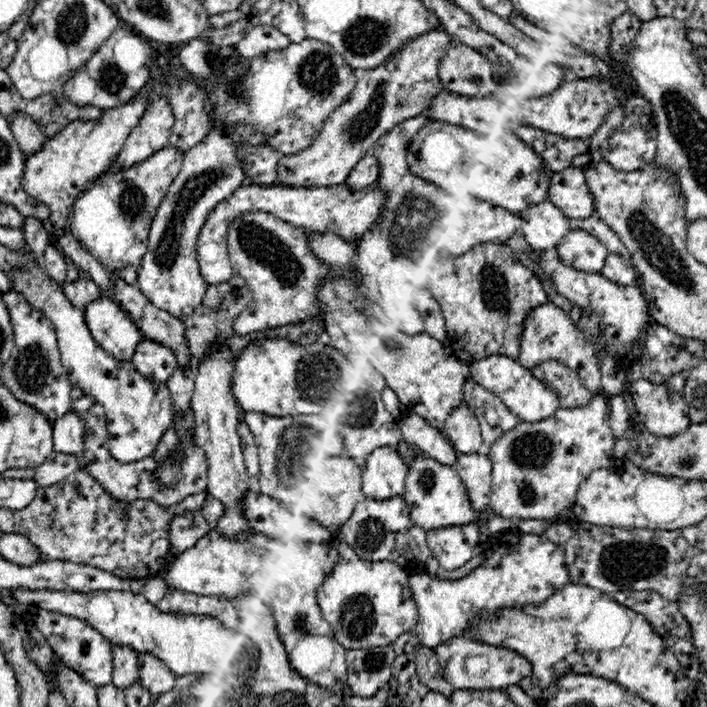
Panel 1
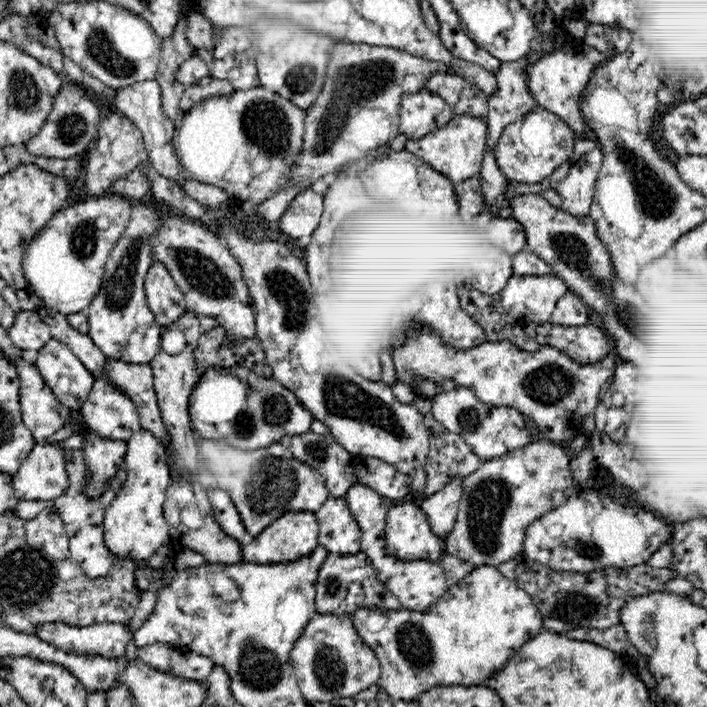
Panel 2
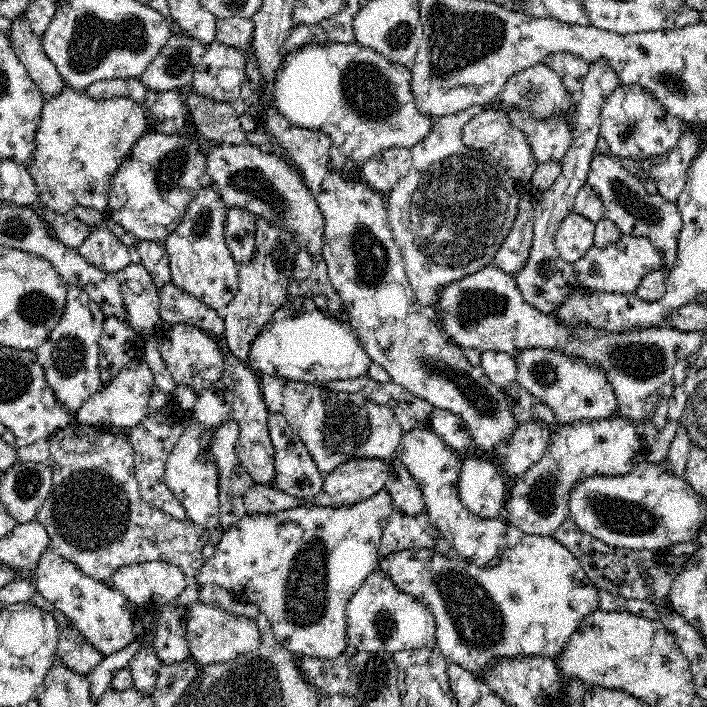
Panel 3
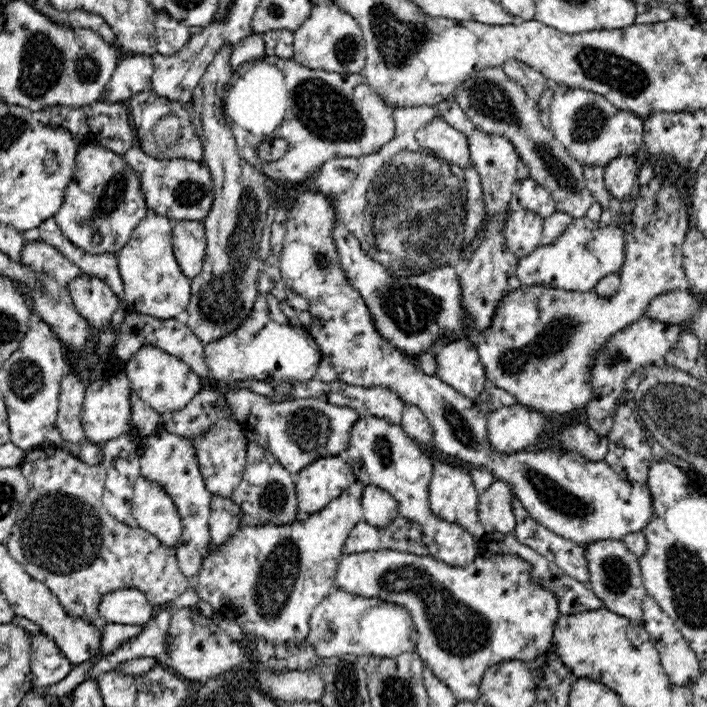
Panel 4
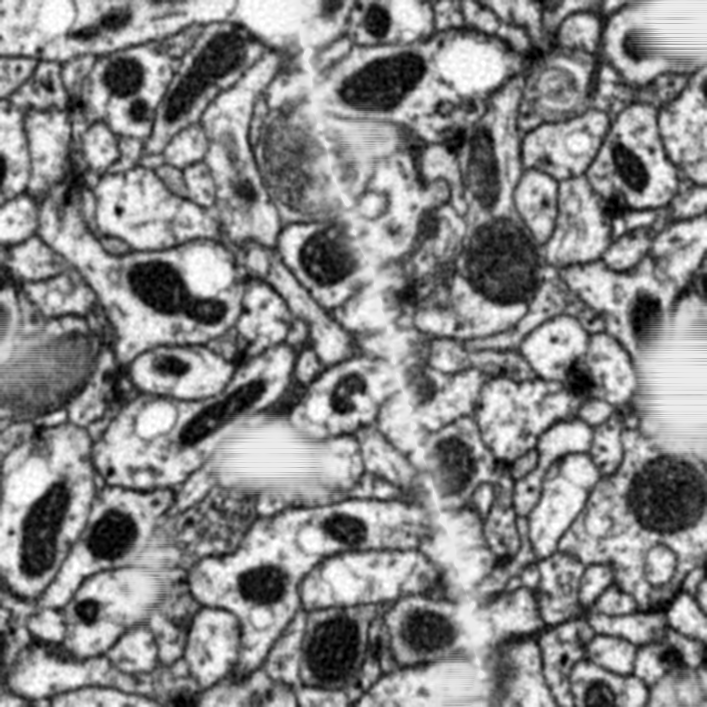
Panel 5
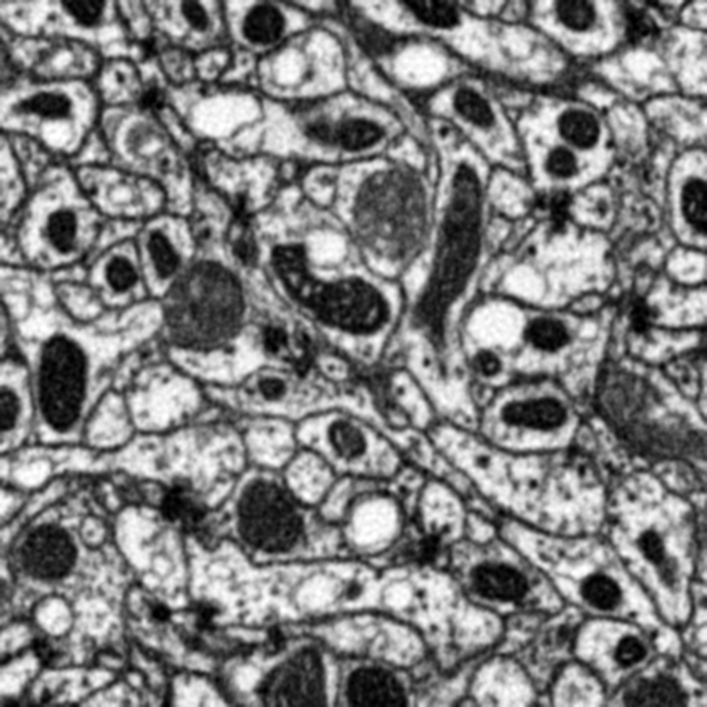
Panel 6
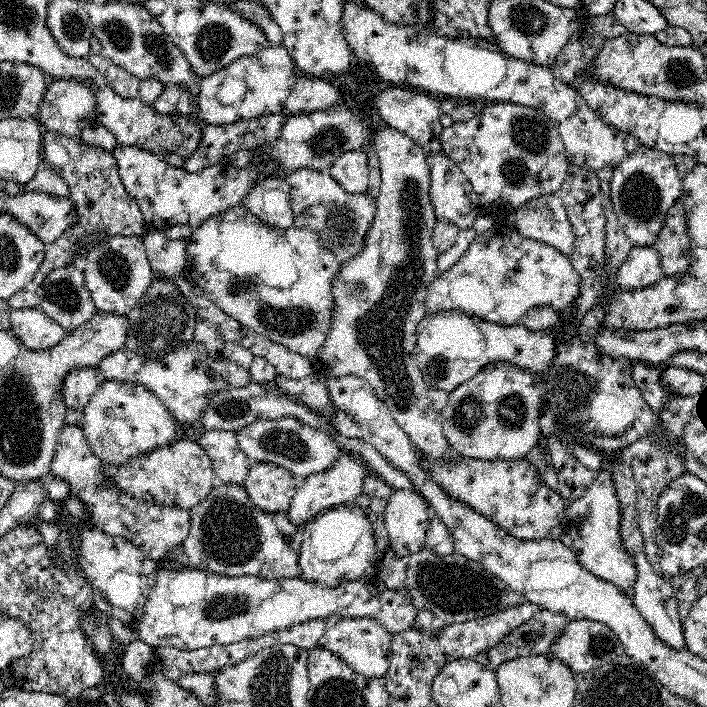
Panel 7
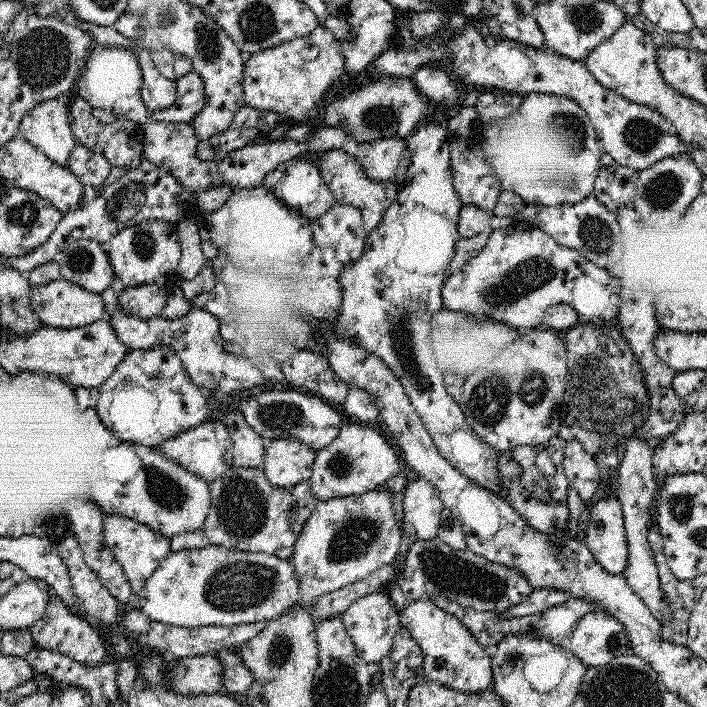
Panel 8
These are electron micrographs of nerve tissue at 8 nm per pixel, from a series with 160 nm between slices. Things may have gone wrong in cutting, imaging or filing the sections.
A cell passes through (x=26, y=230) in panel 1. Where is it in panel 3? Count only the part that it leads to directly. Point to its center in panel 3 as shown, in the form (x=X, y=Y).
(x=15, y=227)

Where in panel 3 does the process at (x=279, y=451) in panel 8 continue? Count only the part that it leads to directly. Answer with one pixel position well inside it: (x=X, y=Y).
(x=361, y=479)

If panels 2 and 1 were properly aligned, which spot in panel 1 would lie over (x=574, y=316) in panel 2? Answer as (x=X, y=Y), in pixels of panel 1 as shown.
(x=621, y=278)

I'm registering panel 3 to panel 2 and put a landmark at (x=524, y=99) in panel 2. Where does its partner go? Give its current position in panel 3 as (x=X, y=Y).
(x=627, y=70)

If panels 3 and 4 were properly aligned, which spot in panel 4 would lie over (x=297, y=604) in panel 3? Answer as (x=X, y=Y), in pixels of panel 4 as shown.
(x=270, y=613)

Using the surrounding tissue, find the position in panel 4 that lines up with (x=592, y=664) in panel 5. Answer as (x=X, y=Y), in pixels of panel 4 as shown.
(x=140, y=704)

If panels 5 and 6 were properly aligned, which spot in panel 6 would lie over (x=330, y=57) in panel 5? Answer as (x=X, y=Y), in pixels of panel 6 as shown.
(x=368, y=100)

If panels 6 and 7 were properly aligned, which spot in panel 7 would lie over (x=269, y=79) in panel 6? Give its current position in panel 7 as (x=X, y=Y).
(x=216, y=96)

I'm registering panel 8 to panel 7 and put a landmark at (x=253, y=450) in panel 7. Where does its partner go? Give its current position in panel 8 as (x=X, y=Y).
(x=272, y=430)

